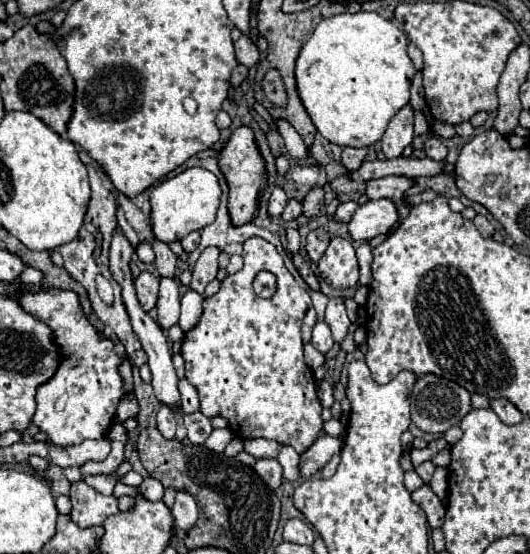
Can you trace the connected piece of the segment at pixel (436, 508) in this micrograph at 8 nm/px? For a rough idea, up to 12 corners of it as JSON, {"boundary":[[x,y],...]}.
{"boundary":[[421,486],[411,494],[431,528],[443,526],[445,506],[429,488]]}

